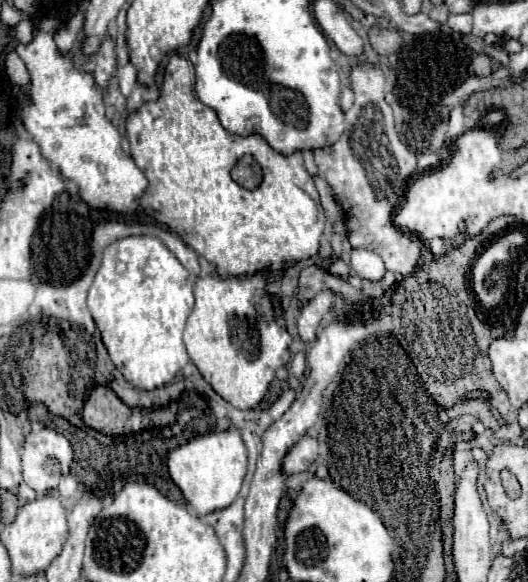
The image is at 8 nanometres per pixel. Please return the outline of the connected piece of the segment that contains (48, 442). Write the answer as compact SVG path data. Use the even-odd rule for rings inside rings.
M49 426L35 428L27 434L23 446L23 476L25 482L37 490L47 492L55 488L73 462L73 448L69 440Z

